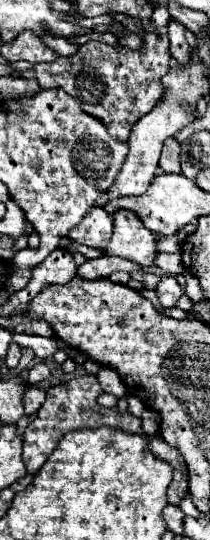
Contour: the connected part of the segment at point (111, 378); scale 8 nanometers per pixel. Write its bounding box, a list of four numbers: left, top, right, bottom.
[97,366,127,398]

